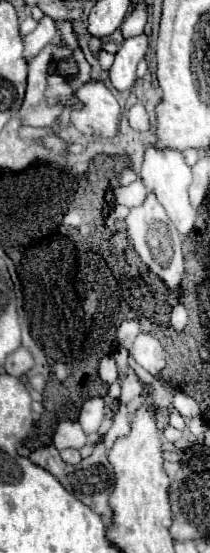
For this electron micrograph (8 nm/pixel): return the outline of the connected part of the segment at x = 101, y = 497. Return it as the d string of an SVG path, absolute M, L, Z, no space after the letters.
M100 436L98 442L96 442L96 448L92 452L90 458L82 460L80 464L76 466L70 466L66 464L62 458L60 458L60 452L56 450L56 446L44 446L44 448L38 448L30 454L30 460L38 466L42 466L44 470L48 470L54 478L58 478L58 482L70 492L74 494L78 500L82 500L86 506L90 506L94 512L98 512L100 516L104 516L106 520L112 518L112 510L110 510L110 504L108 504L108 496L112 494L114 490L114 470L108 462L108 450L104 446L104 438Z

